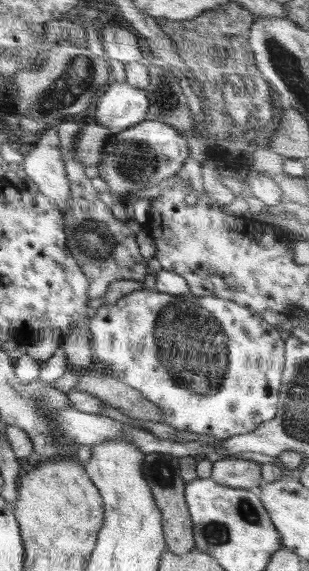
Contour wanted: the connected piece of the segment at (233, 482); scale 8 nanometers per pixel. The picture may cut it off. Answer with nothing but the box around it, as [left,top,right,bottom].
[210,459,263,489]

